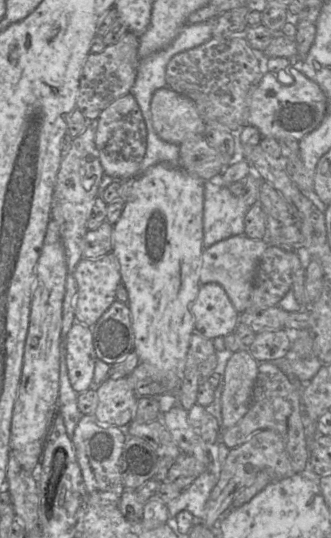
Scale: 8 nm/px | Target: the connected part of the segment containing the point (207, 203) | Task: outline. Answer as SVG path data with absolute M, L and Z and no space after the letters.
M204 183L203 247L204 249L231 236L244 234L244 219L249 207L242 197L233 195L228 186Z

